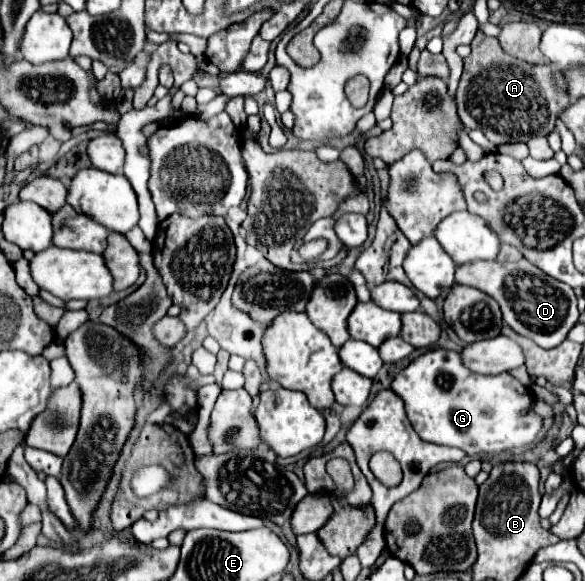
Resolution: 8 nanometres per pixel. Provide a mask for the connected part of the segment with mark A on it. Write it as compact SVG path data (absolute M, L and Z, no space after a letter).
M477 31L457 89L459 119L467 129L481 129L495 145L527 143L533 135L549 135L559 111L567 105L569 97L555 87L553 69L549 65L533 65L513 59L501 51L495 37Z

